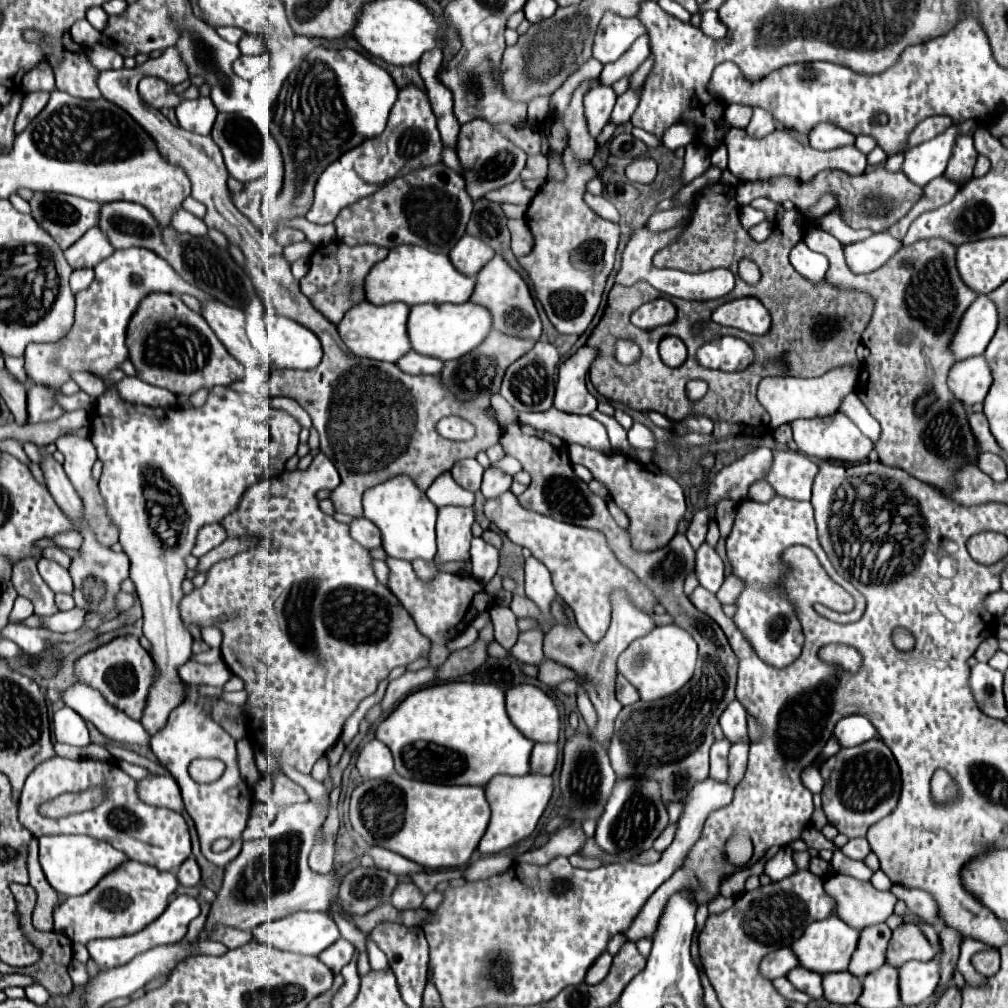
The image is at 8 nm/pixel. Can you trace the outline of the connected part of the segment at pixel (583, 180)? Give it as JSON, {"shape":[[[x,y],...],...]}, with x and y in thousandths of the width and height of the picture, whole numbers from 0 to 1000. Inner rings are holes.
{"shape":[[[564,149],[559,151],[559,161],[563,165],[561,181],[541,181],[523,206],[521,218],[529,232],[529,246],[523,254],[513,256],[513,260],[527,276],[531,294],[539,302],[547,321],[557,331],[574,333],[586,321],[594,306],[602,274],[608,268],[614,242],[614,222],[596,216],[578,200],[580,183],[590,177],[590,167],[586,163],[574,163]],[[568,252],[574,252],[574,260],[582,256],[582,264],[570,266],[566,262]]]}

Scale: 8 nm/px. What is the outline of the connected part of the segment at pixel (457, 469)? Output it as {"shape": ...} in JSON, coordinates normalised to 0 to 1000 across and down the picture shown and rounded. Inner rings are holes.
{"shape":[[[461,454],[461,456],[453,458],[449,462],[449,466],[447,466],[451,478],[455,482],[459,482],[461,486],[467,486],[467,488],[473,488],[475,486],[479,468],[481,468],[481,464],[471,454]]]}

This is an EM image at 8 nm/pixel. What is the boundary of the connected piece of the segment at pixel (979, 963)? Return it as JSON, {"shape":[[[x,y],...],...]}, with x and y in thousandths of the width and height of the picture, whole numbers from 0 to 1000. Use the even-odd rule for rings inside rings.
{"shape":[[[969,944],[965,948],[965,958],[979,970],[987,968],[991,964],[991,944]]]}

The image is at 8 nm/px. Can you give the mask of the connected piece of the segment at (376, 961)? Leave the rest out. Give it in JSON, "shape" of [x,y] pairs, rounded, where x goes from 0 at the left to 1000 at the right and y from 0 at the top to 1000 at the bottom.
{"shape":[[[364,933],[364,944],[366,944],[366,956],[370,962],[384,962],[386,960],[382,946],[376,940],[372,940],[372,937],[368,937],[368,933]]]}

